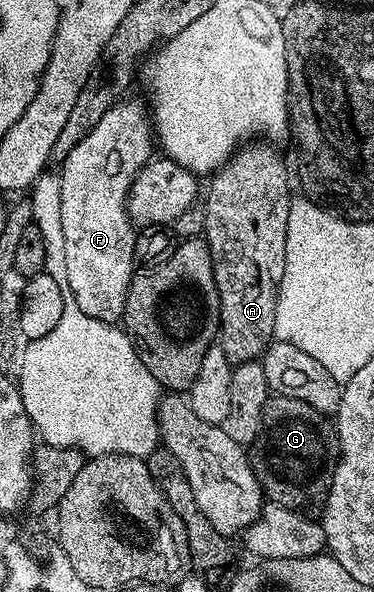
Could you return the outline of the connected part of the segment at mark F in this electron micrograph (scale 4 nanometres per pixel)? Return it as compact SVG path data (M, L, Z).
M119 99L77 143L60 165L62 177L57 181L61 193L68 286L84 314L106 324L121 321L126 309L130 279L136 271L136 226L130 220L126 199L136 174L152 159L150 151L156 148L147 105L128 99Z

